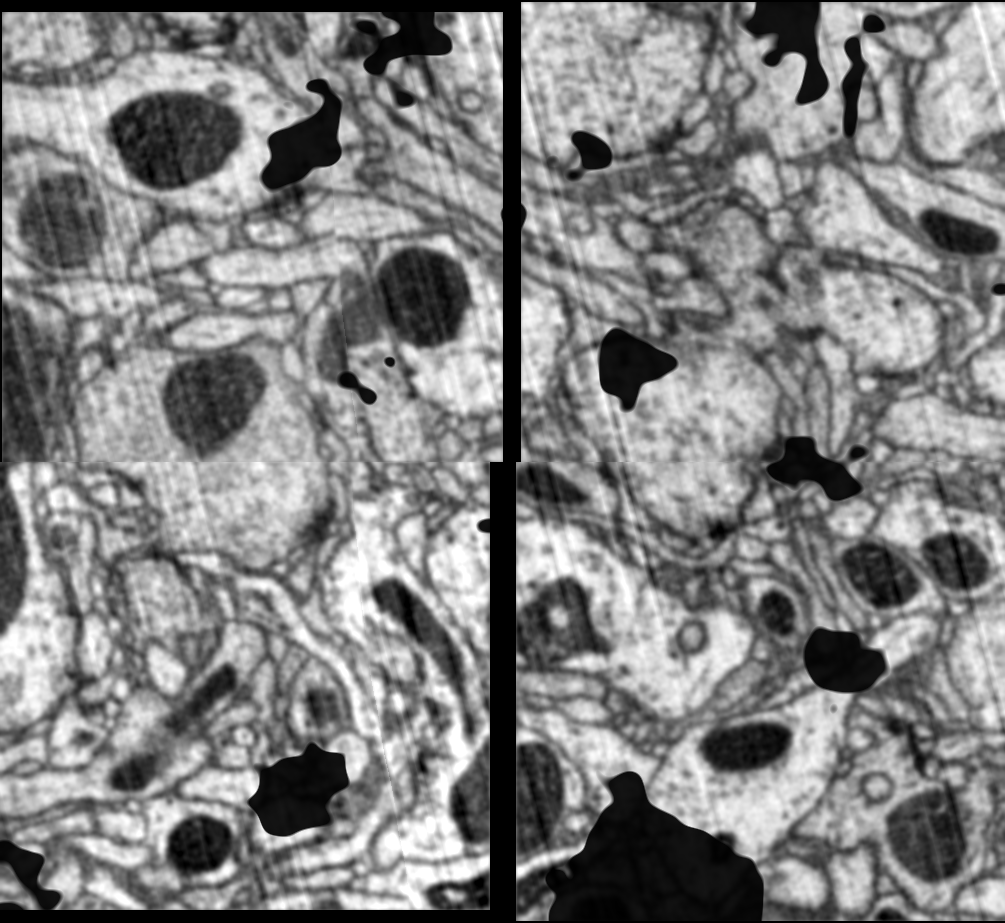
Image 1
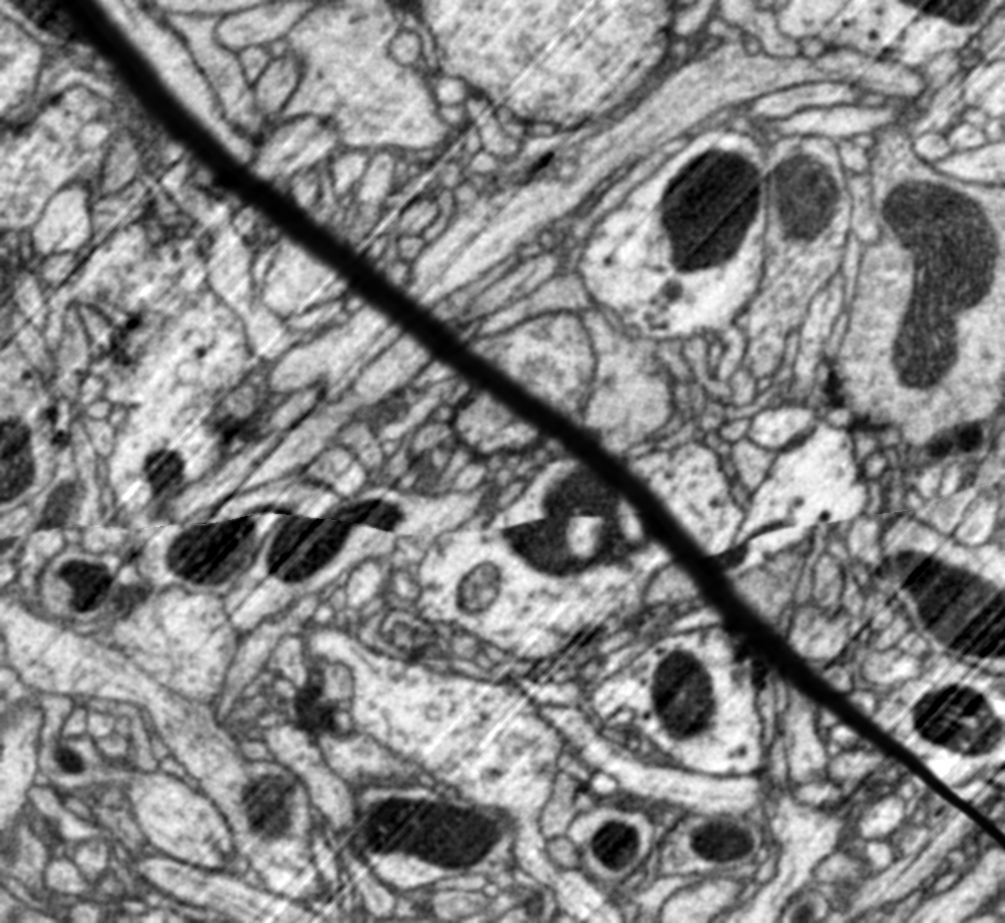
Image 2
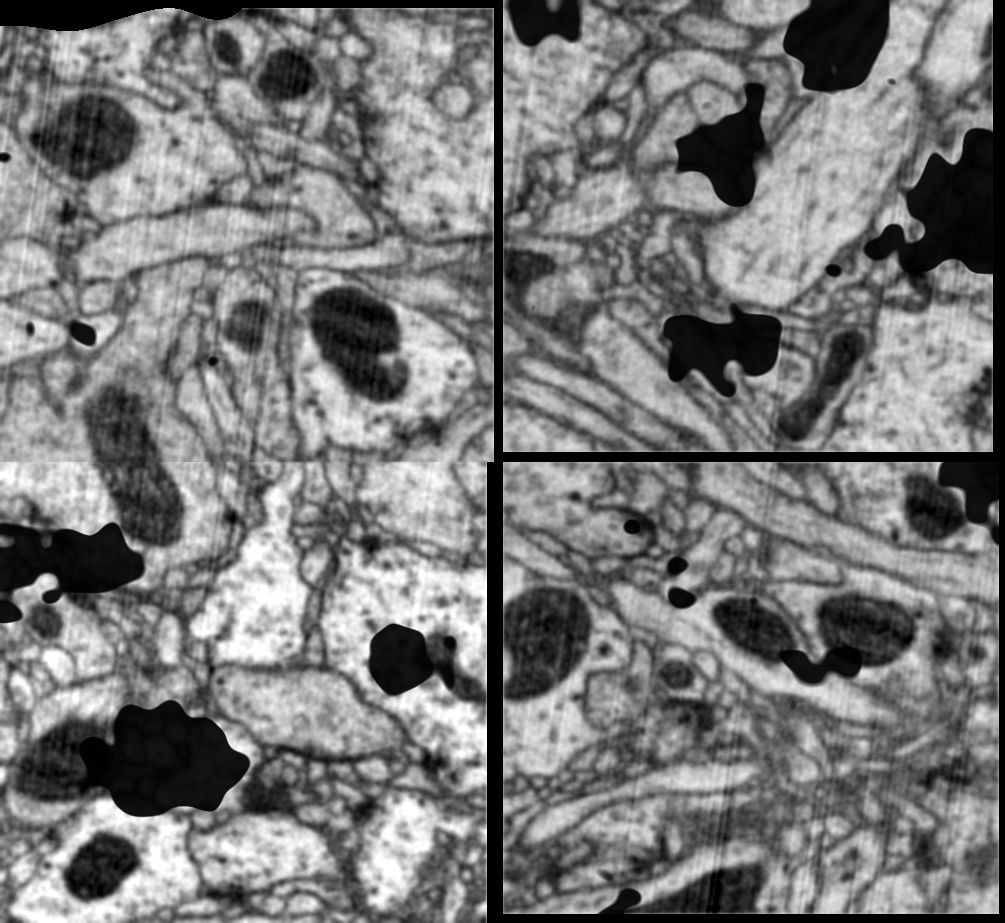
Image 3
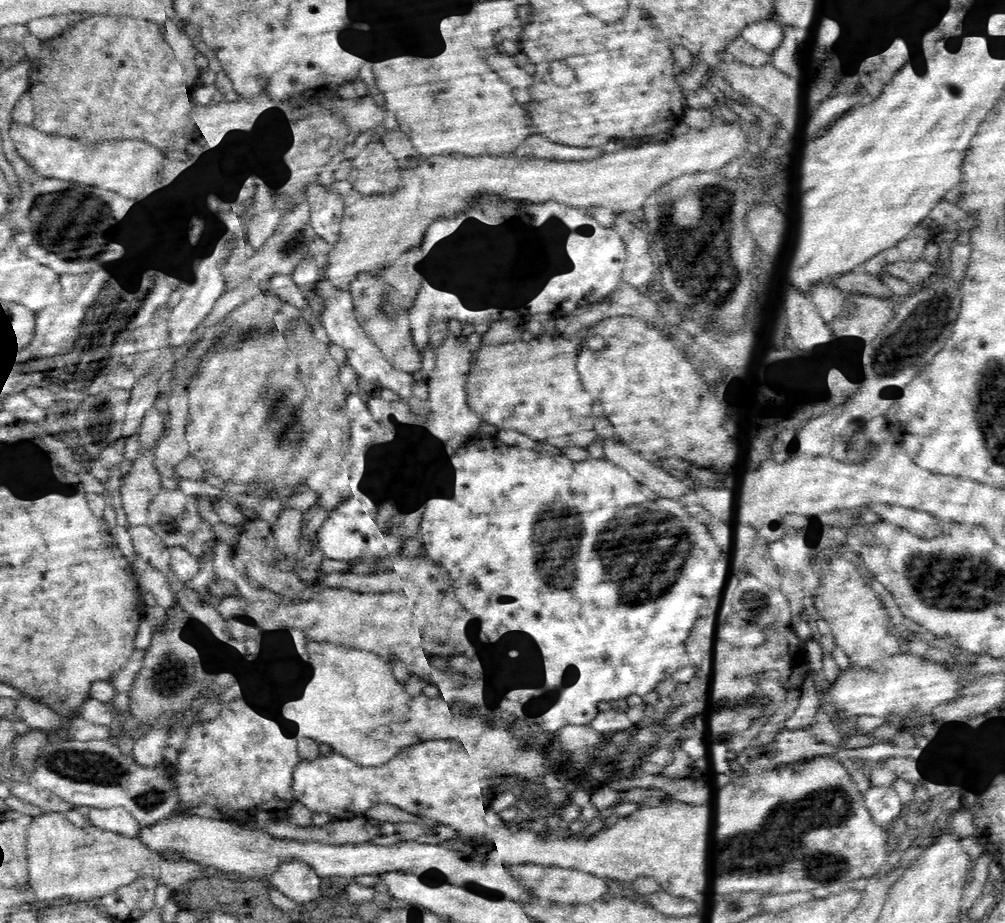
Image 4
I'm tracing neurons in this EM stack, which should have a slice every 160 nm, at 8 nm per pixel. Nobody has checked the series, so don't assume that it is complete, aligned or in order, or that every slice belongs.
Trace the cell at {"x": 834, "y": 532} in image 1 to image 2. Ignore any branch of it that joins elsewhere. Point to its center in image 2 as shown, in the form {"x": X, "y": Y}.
{"x": 338, "y": 468}

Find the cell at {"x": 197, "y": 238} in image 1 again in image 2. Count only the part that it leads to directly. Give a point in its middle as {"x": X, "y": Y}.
{"x": 993, "y": 87}

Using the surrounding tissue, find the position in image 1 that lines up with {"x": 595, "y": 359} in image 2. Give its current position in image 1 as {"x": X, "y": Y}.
{"x": 570, "y": 408}

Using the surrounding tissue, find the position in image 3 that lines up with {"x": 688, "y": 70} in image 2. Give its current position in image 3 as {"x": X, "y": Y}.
{"x": 351, "y": 202}

